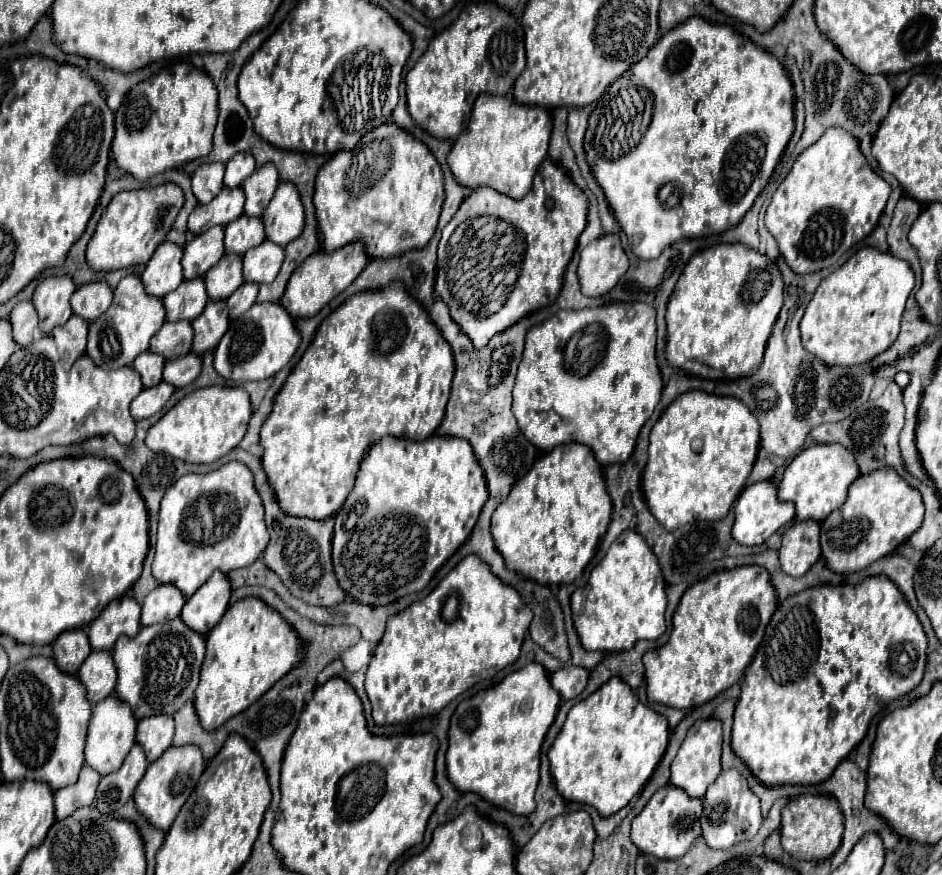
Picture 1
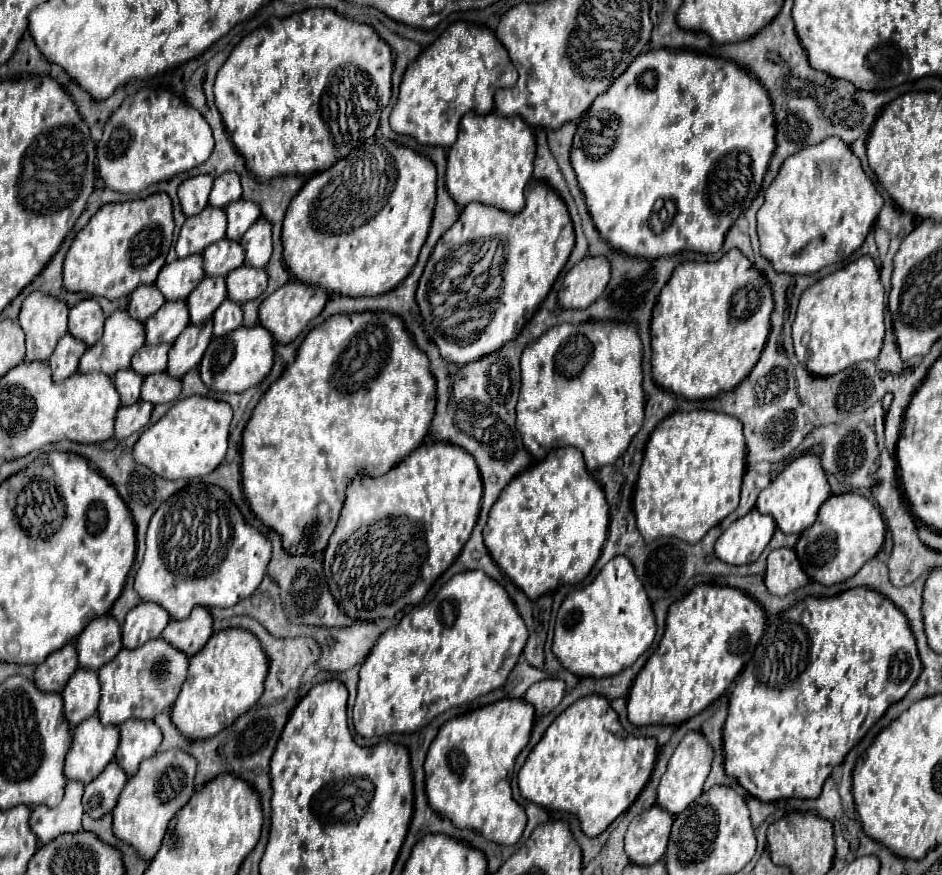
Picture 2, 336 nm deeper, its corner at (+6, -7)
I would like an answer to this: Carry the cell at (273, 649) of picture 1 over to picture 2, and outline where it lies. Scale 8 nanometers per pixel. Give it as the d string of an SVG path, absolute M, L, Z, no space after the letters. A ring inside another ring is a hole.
M226 628L212 634L206 646L190 658L188 678L172 706L172 722L190 740L204 740L222 732L258 702L264 692L266 670L266 654L248 630Z

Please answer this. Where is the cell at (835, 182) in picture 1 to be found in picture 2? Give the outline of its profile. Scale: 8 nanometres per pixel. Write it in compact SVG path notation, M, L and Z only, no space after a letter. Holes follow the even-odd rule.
M830 136L818 146L810 146L790 156L782 164L776 180L768 186L766 200L758 210L760 252L772 262L776 272L814 274L824 266L846 260L856 248L862 246L882 210L882 204L884 200L868 174L862 170L858 156L854 156L850 146L844 144L838 136Z

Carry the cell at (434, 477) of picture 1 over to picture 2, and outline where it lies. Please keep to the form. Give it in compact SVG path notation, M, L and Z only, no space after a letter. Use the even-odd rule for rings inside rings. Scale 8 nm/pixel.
M424 442L420 448L416 448L410 456L406 456L398 466L394 466L390 472L386 472L380 478L356 478L350 482L348 486L348 494L346 494L346 504L342 510L342 518L338 522L338 528L334 530L328 548L324 550L324 574L330 586L330 592L334 596L334 600L338 602L340 610L346 612L350 618L354 620L378 620L378 618L394 618L396 612L400 612L406 606L416 606L424 600L426 592L430 590L430 586L434 584L434 580L458 558L460 550L464 548L466 540L470 538L478 514L480 514L480 500L482 500L482 478L478 472L478 466L474 462L474 458L460 446L448 444L448 442Z

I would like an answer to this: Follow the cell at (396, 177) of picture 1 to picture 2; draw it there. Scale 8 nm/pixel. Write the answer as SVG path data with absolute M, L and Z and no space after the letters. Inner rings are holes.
M376 134L374 138L370 138L366 144L362 144L360 148L356 148L352 154L348 154L346 158L338 160L332 168L314 174L304 188L298 192L298 196L292 200L292 204L288 206L286 218L284 218L284 228L282 228L282 242L284 242L284 260L288 264L288 268L292 270L292 274L312 286L320 286L324 290L328 290L330 294L342 294L342 296L380 296L388 290L392 290L394 286L398 286L414 268L420 248L426 242L428 230L430 230L430 222L432 222L432 214L434 214L434 204L436 204L436 164L428 158L422 156L406 146L400 146L388 138L384 138L382 134Z

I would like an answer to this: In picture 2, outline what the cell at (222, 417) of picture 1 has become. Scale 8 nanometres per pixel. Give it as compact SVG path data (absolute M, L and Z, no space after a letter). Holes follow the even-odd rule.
M190 396L176 402L154 426L146 428L134 444L136 462L166 480L210 474L226 456L232 408L226 402Z

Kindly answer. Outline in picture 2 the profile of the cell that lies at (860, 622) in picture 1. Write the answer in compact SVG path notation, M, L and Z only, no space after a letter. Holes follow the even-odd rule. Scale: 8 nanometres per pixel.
M852 588L842 594L830 598L804 598L802 602L794 604L790 610L782 612L780 618L772 620L766 626L762 640L758 642L752 660L736 678L734 690L730 694L730 708L728 708L728 724L724 726L724 756L726 756L726 774L738 778L740 786L762 802L774 802L780 798L816 798L822 792L824 780L832 774L834 766L844 762L844 756L864 738L864 734L878 722L878 718L886 712L886 708L906 696L906 692L916 684L920 676L922 664L918 658L916 638L910 630L908 618L894 606L884 594L878 594L870 588Z

